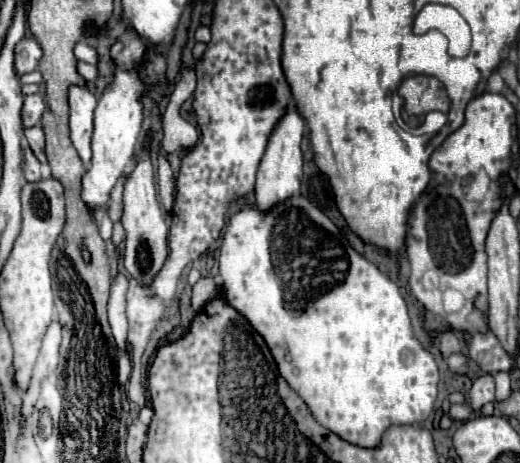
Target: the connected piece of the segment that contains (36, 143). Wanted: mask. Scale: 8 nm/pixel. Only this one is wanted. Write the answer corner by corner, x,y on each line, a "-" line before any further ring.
41,126
27,128
27,130
25,130
25,136
27,136
27,140
29,140
31,150
35,152
35,156
37,156
39,162
41,162
41,172
43,172
43,176
47,178
51,172
49,172
49,164
47,164
47,158
45,158
45,134
43,134
43,128
41,128

